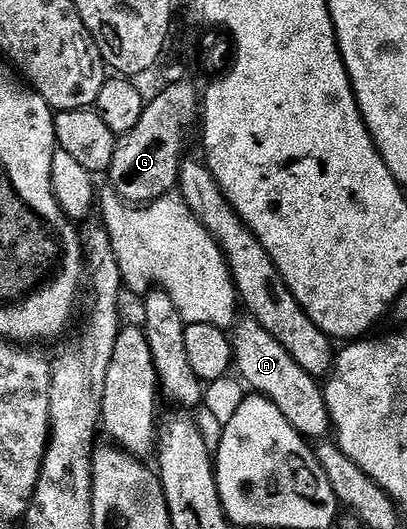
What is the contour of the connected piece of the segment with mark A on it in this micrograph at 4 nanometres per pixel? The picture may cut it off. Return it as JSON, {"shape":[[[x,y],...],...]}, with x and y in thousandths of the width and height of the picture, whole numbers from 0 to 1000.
{"shape":[[[614,601],[590,603],[575,614],[568,654],[572,696],[585,716],[619,743],[661,750],[681,775],[710,790],[710,805],[737,817],[747,832],[794,836],[816,822],[813,792],[786,720],[740,699],[740,692],[710,677],[710,662],[700,662],[700,654],[690,654],[690,647],[651,624],[651,616]]]}

